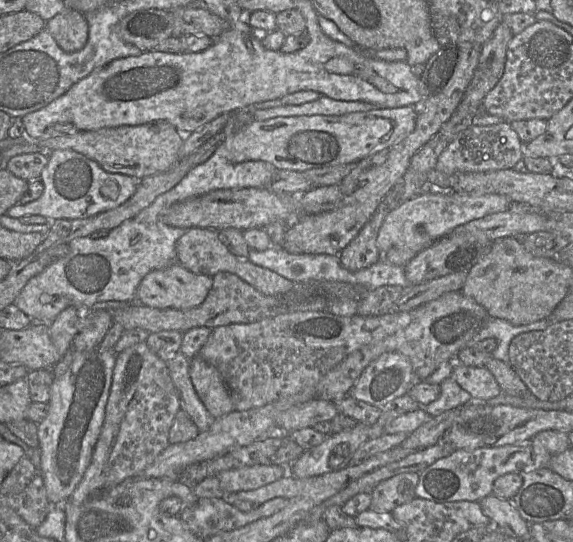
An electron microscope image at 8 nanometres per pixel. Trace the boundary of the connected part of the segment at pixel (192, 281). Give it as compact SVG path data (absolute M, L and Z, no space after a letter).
M175 262L146 275L137 288L136 301L142 306L153 309L192 309L203 303L212 284L212 277L194 274L186 270L179 262Z

